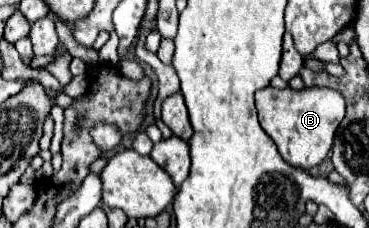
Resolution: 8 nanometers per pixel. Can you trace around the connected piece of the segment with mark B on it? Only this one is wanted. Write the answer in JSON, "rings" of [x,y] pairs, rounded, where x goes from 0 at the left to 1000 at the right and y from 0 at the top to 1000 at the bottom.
{"rings":[[[724,377],[691,412],[707,561],[740,605],[762,693],[799,728],[837,746],[864,728],[902,640],[913,553],[935,509],[935,439],[902,386],[821,386],[821,395],[751,395]]]}

